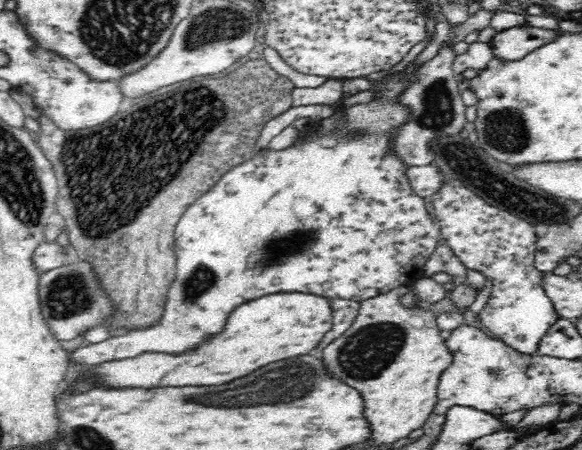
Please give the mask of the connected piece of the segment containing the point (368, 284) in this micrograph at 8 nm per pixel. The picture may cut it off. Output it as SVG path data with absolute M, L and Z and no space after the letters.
M412 65L404 70L394 70L388 72L384 78L373 80L369 88L373 97L364 104L350 104L335 111L334 124L330 129L322 129L321 120L314 119L310 125L300 131L297 139L291 146L284 150L272 150L269 147L260 153L254 153L244 162L234 164L230 167L200 198L196 199L180 217L175 226L175 255L177 256L176 280L170 286L167 293L164 316L158 321L158 325L140 330L130 330L124 335L109 337L96 344L87 342L79 348L74 349L67 355L71 364L92 367L101 362L108 362L123 358L130 358L143 352L182 352L194 344L198 344L206 334L222 330L220 322L226 320L226 316L240 304L262 298L268 294L278 294L278 292L302 292L302 294L314 294L324 298L345 298L359 303L369 298L374 298L378 294L388 294L390 290L398 286L410 286L420 277L424 276L425 264L429 261L430 255L434 252L436 245L440 242L440 227L435 219L426 210L424 197L414 191L410 183L409 170L411 165L406 163L398 152L394 150L393 141L398 130L412 120L412 107L402 102L402 94L414 86L418 81L418 74L421 66Z

